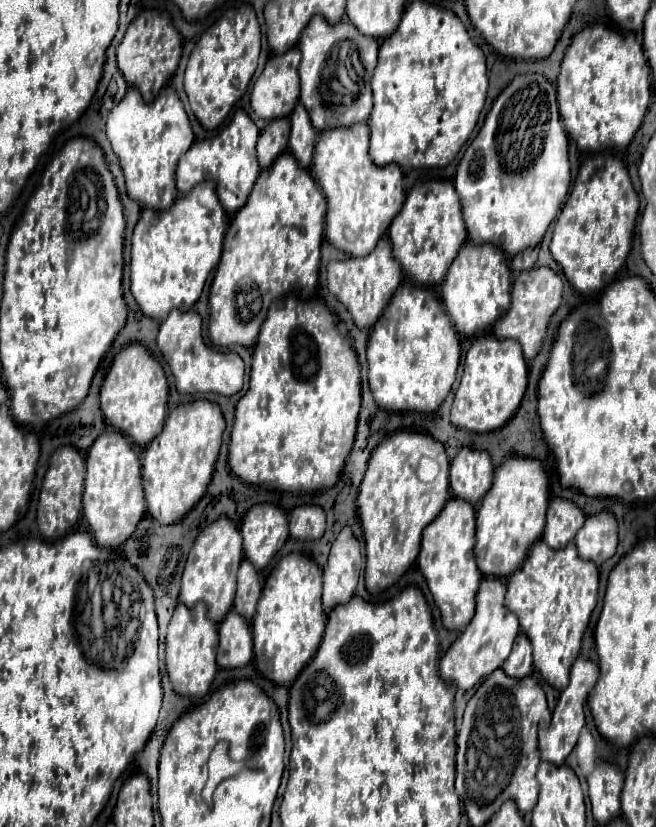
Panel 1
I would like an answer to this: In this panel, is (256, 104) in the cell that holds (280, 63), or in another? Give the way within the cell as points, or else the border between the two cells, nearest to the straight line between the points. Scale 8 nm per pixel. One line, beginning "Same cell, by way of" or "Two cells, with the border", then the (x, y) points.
Same cell, by way of (278, 80), (269, 93)

